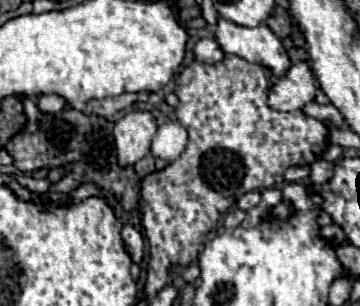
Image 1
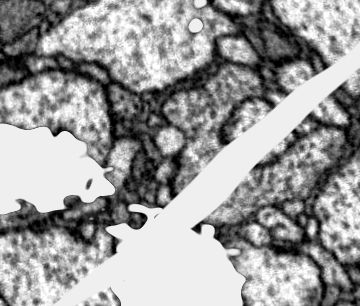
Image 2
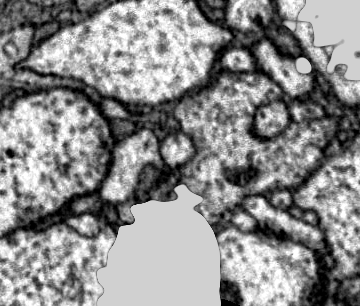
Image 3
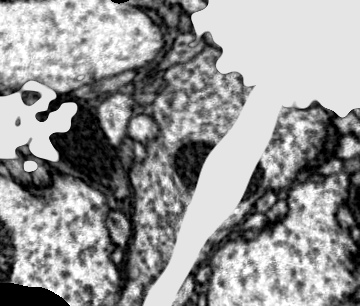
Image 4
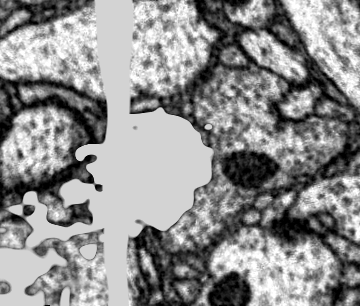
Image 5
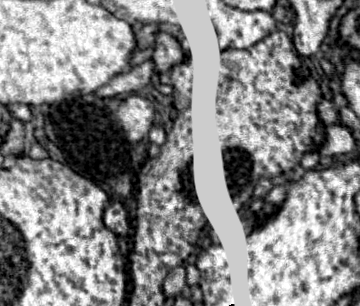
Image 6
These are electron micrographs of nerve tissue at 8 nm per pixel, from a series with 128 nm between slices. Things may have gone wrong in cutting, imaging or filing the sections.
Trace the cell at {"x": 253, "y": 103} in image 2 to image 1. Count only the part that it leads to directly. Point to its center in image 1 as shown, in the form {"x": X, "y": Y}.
{"x": 296, "y": 89}

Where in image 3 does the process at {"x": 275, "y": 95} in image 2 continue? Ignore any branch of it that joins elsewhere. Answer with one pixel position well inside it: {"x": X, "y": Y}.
{"x": 300, "y": 111}

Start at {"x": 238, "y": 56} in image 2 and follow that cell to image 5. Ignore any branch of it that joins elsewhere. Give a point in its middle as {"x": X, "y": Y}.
{"x": 234, "y": 56}

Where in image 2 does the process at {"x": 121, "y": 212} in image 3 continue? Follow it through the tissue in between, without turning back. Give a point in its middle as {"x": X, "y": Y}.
{"x": 121, "y": 214}

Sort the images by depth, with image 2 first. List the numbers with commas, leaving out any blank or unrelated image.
2, 3, 5, 1, 4, 6

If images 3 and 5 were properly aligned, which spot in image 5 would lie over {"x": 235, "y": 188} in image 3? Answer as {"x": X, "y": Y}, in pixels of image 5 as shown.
{"x": 251, "y": 187}

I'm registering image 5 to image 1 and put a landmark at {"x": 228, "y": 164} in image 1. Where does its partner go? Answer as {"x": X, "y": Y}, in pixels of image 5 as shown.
{"x": 246, "y": 163}

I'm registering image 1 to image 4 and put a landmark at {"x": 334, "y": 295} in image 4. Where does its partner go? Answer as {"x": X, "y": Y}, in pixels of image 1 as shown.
{"x": 323, "y": 291}

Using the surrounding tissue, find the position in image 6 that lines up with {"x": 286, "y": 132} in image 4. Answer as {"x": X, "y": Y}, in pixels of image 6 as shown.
{"x": 283, "y": 123}

